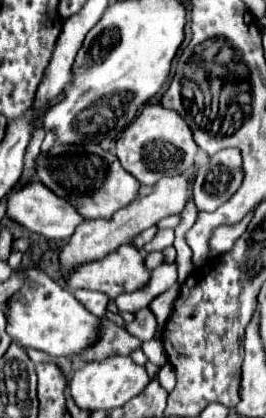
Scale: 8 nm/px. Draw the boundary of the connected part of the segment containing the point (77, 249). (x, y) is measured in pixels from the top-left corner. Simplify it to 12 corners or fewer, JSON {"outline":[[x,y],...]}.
{"outline":[[188,175],[140,187],[116,217],[82,221],[62,271],[108,255],[188,201]]}

